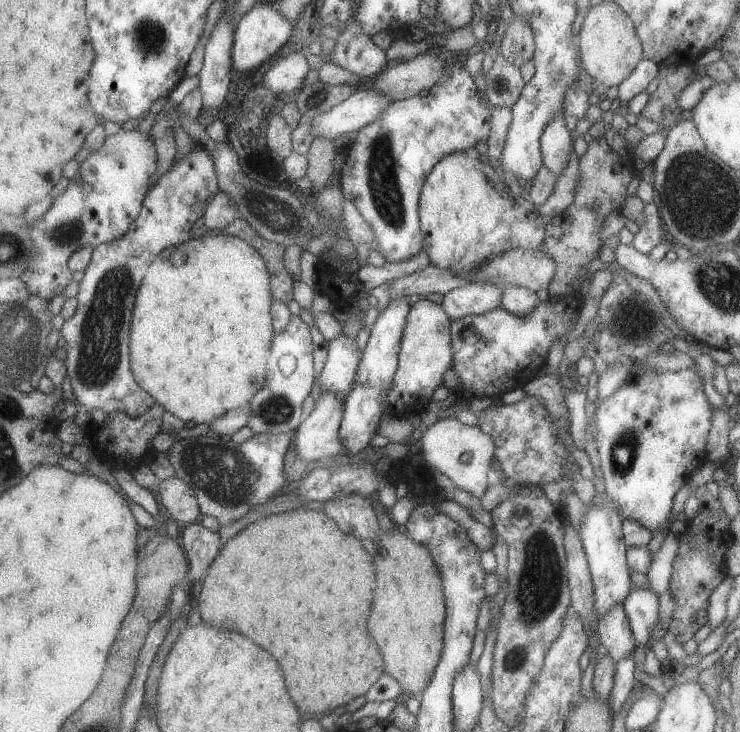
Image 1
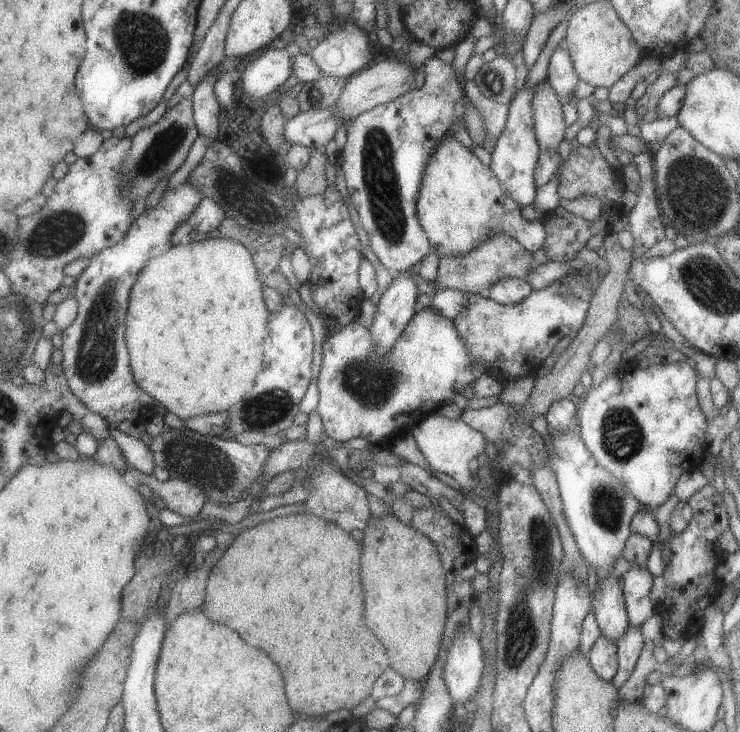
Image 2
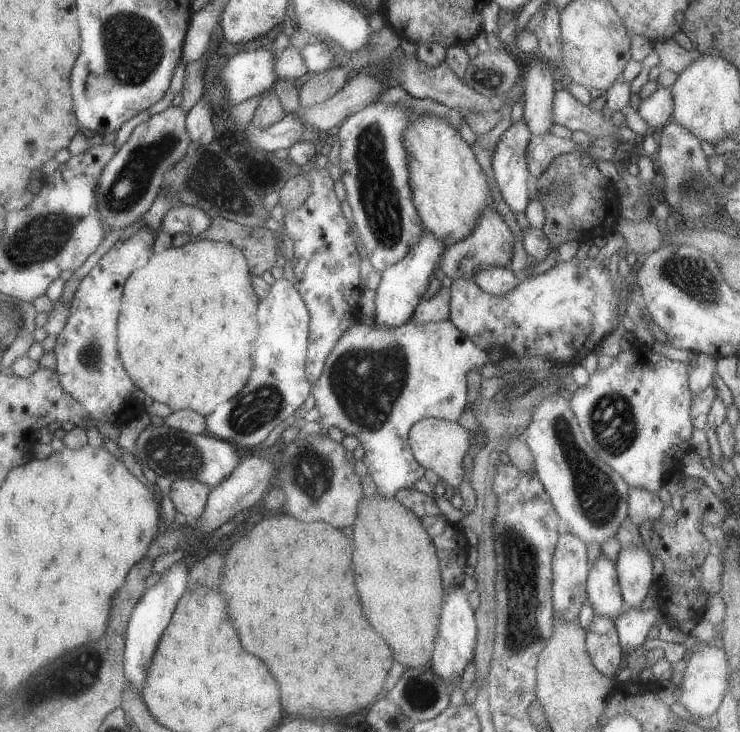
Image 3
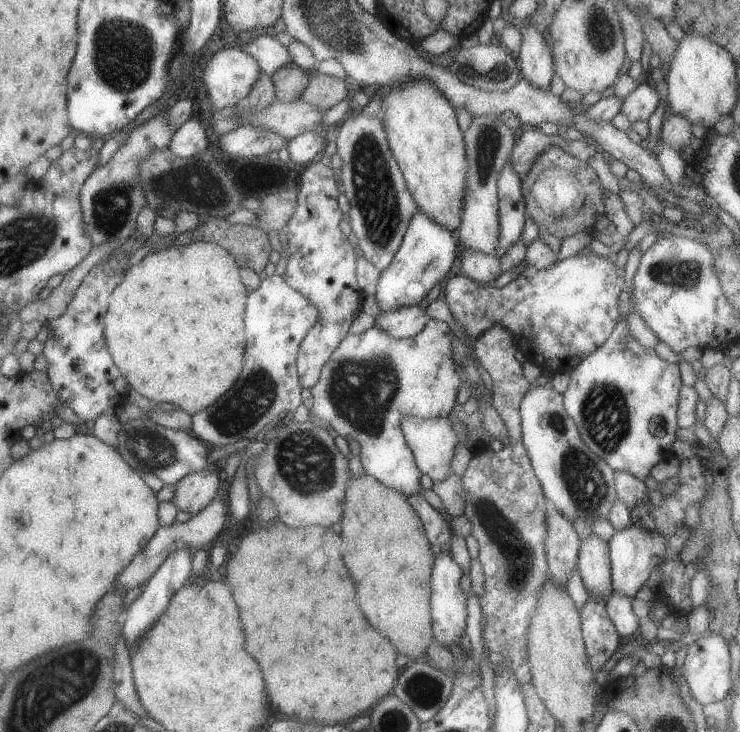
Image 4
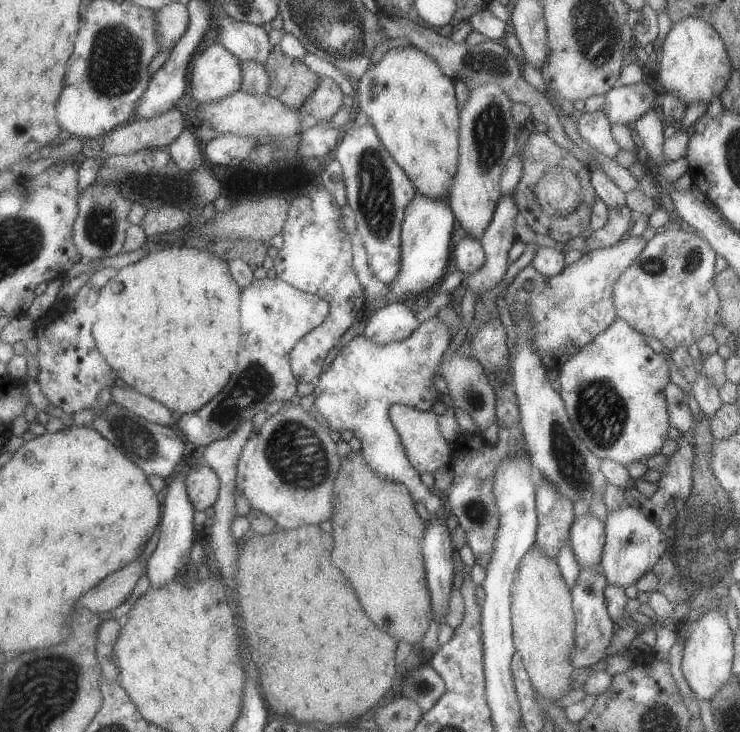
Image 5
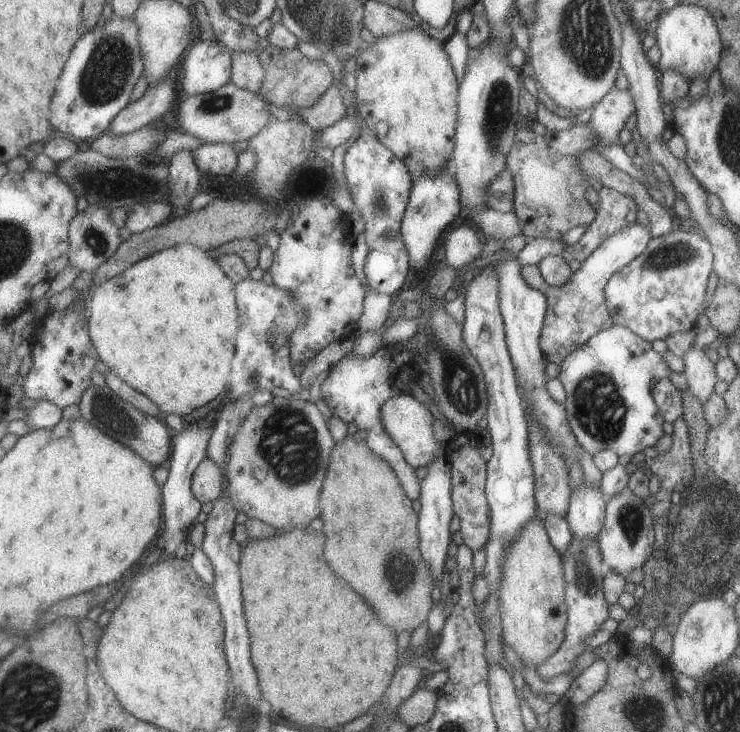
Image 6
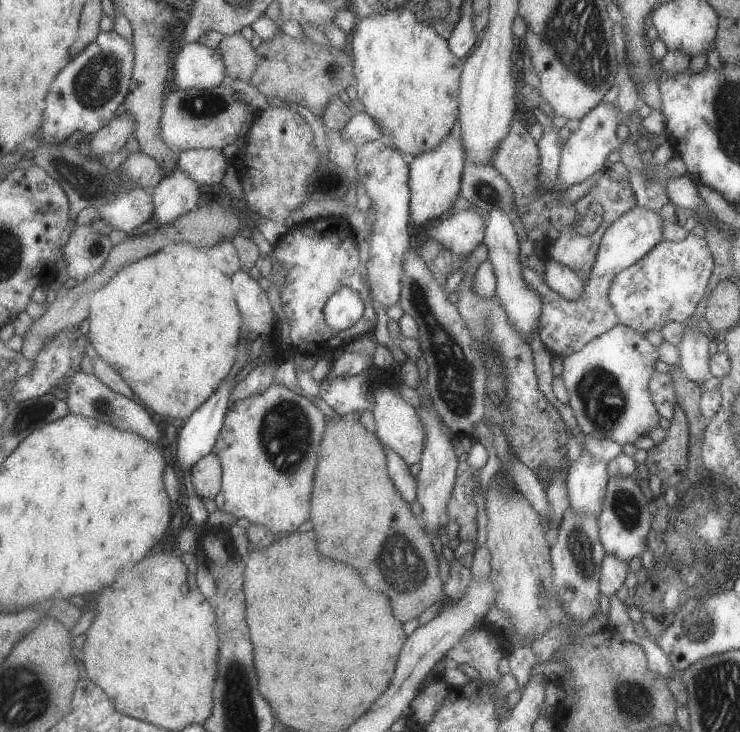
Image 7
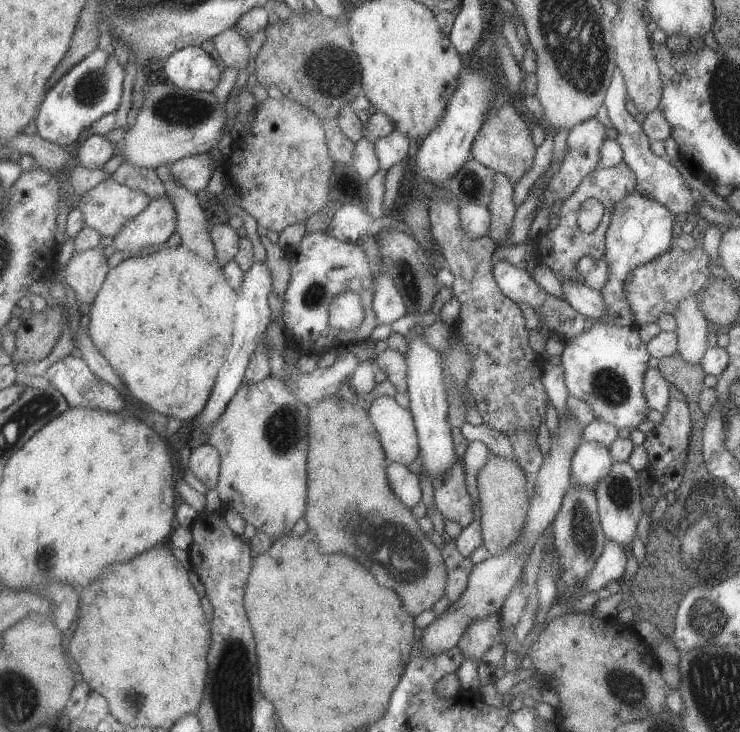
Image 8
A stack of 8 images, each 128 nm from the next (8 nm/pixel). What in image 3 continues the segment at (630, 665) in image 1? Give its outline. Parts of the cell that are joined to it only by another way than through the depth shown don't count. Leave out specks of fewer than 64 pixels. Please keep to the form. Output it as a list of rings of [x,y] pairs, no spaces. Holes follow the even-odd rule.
[[[624,604],[624,612],[614,620],[623,656],[628,656],[630,652],[643,647],[648,640],[650,628],[659,624],[662,618],[663,612],[657,606],[643,611]]]

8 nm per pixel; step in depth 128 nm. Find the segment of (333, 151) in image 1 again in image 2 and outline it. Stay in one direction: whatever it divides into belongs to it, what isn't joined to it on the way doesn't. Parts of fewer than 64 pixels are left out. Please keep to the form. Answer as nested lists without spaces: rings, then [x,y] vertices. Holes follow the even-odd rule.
[[[314,148],[311,151],[308,164],[297,172],[293,189],[296,200],[319,195],[326,190],[328,183],[325,170],[326,164],[328,164],[328,158],[326,158],[324,150]]]

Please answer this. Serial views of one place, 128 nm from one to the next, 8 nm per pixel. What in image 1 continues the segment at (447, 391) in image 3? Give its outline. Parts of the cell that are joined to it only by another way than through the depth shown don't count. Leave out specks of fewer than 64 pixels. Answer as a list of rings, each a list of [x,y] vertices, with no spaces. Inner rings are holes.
[[[424,297],[411,307],[402,336],[398,367],[387,392],[385,412],[381,420],[398,416],[406,418],[411,413],[423,413],[433,400],[433,393],[443,386],[444,374],[453,369],[454,358],[451,340],[451,319],[442,306]],[[341,334],[335,339],[329,340],[328,355],[321,372],[321,390],[332,390],[342,402],[345,403],[348,394],[352,393],[352,388],[357,384],[356,378],[361,362],[363,350],[357,345],[357,340],[350,336]]]

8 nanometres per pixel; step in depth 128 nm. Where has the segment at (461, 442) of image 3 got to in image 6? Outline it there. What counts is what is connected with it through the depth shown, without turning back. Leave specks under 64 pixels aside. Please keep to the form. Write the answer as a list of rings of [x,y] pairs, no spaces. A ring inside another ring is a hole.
[[[402,394],[386,400],[381,407],[380,417],[386,435],[400,448],[404,459],[414,469],[420,466],[427,467],[438,455],[446,456],[448,446],[442,447],[436,441],[432,426],[433,415],[428,406],[418,402],[412,395]]]

